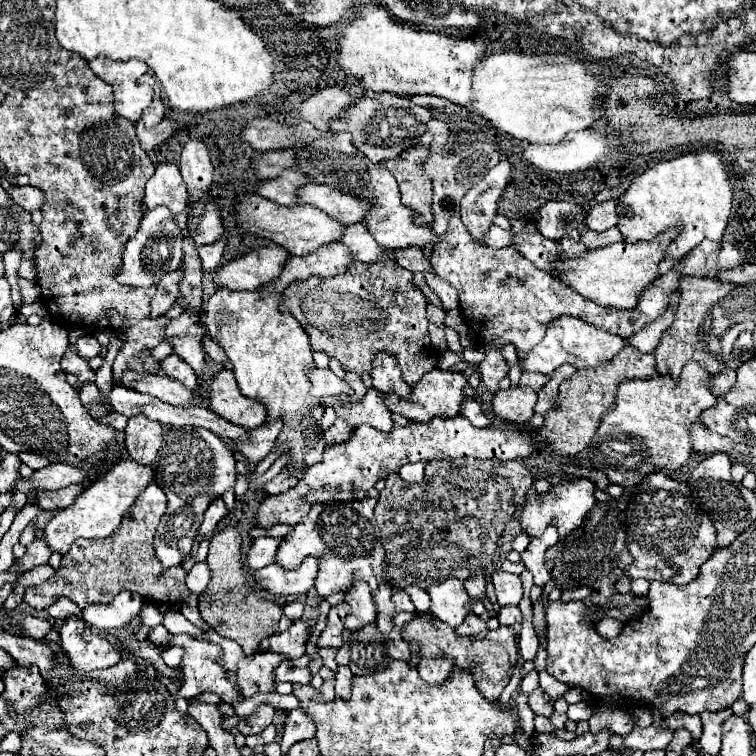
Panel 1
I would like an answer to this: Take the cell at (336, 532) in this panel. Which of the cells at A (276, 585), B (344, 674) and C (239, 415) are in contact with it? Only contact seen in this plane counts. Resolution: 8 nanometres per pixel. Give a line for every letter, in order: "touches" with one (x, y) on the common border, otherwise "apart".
A: touches (299, 566)
B: apart
C: apart

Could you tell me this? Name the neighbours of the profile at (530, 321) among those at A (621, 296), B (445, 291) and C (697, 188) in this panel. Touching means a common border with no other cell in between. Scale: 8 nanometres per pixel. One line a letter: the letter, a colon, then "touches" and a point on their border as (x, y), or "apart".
A: touches (595, 302)
B: touches (449, 284)
C: touches (698, 244)

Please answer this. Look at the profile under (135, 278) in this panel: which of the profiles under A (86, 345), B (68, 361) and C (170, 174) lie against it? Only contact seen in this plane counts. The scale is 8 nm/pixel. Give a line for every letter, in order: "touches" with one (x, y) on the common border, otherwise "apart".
A: apart
B: apart
C: touches (163, 206)

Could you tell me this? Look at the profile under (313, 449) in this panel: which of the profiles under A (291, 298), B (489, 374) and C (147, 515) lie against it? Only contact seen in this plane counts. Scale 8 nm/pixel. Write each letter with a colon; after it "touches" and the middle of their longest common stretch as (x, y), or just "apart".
A: touches (293, 318)
B: apart
C: apart

